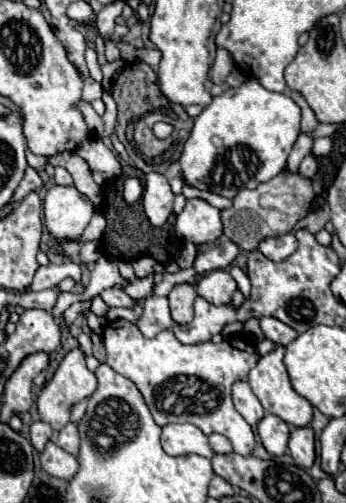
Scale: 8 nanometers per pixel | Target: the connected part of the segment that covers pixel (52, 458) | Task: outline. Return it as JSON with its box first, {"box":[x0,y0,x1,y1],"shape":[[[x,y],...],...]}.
{"box":[41,441,79,481],"shape":[[[51,441],[47,443],[45,451],[41,453],[41,465],[43,465],[43,471],[47,471],[49,475],[65,479],[65,481],[71,481],[71,477],[79,471],[77,457],[63,451],[61,447],[57,447]]]}

